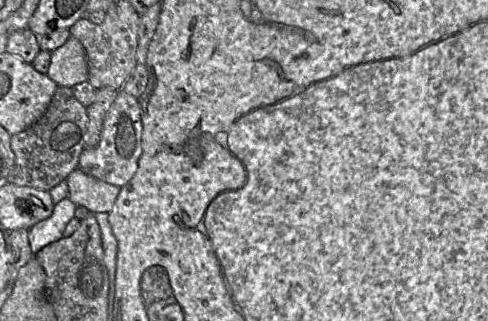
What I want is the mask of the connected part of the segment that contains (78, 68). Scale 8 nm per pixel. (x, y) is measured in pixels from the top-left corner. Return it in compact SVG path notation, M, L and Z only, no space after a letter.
M70 36L66 43L52 51L46 74L58 86L71 88L88 81L87 55L81 42Z

